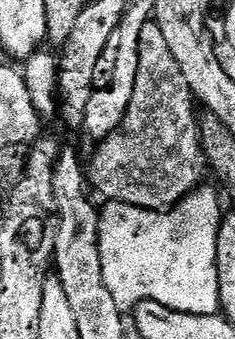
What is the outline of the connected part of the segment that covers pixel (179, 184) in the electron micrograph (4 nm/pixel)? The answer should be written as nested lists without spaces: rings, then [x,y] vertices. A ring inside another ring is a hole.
[[[151,19],[140,39],[140,71],[136,71],[136,91],[132,91],[132,103],[128,103],[128,111],[116,131],[112,131],[109,137],[101,138],[99,145],[102,146],[88,161],[88,181],[95,194],[98,192],[106,201],[165,211],[173,209],[203,184],[202,176],[207,176],[208,165],[204,160],[202,142],[196,139],[195,122],[193,125],[188,118],[182,117],[183,85],[180,66],[176,64],[176,58],[168,48],[160,27]]]

